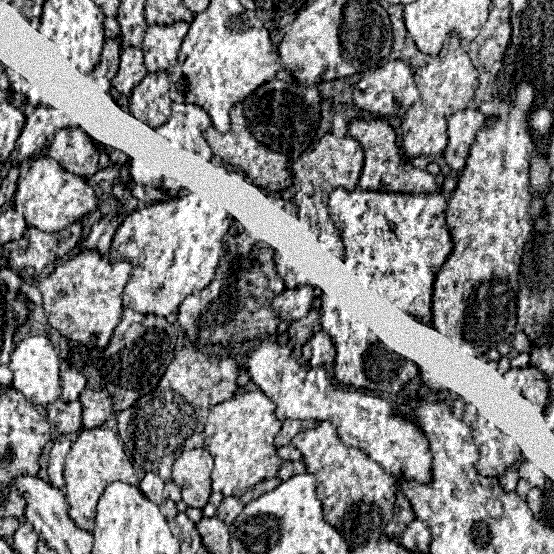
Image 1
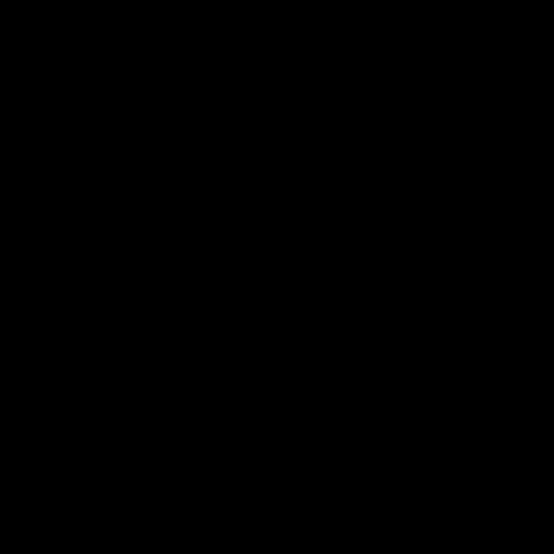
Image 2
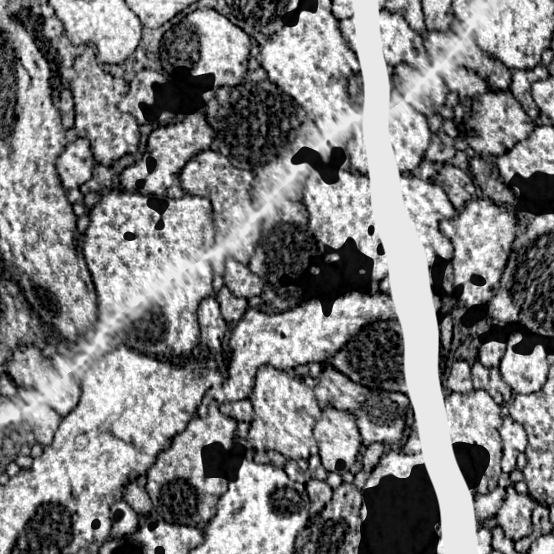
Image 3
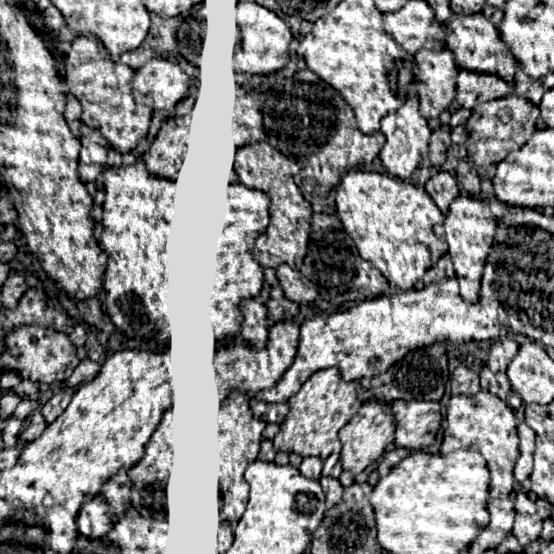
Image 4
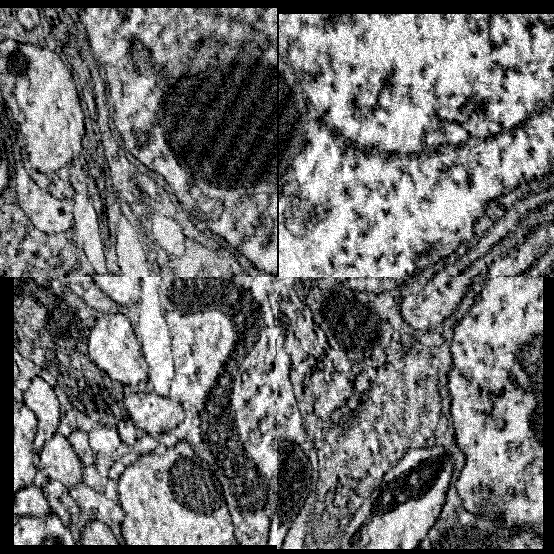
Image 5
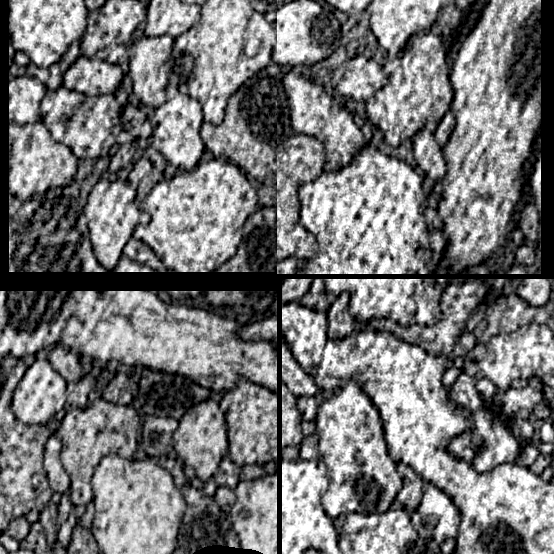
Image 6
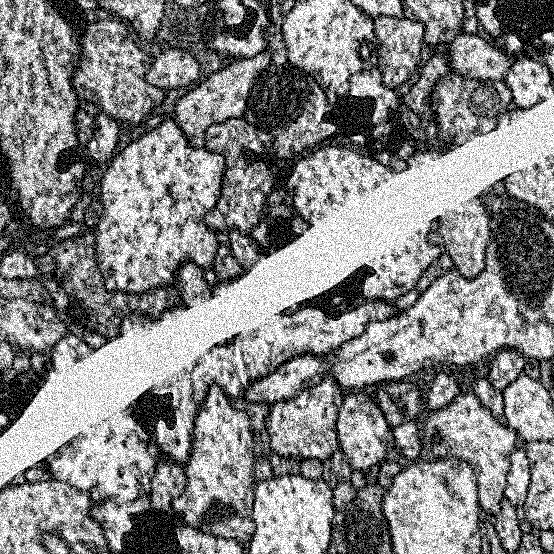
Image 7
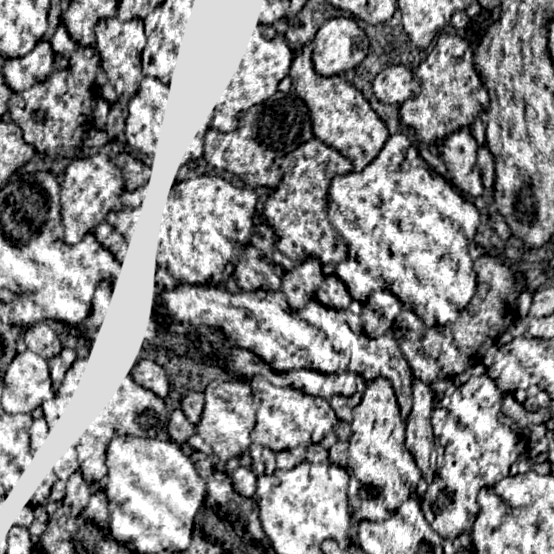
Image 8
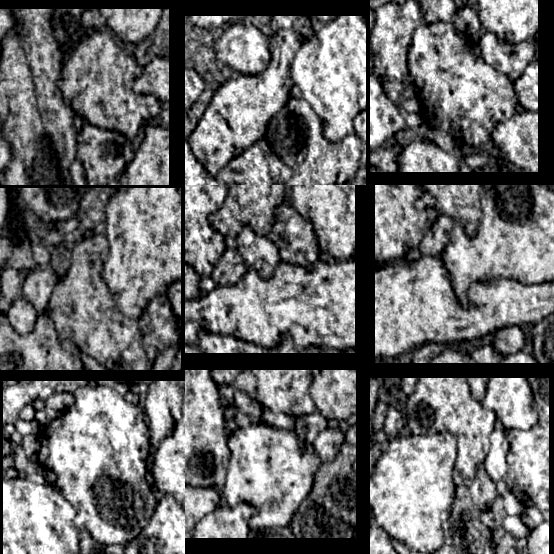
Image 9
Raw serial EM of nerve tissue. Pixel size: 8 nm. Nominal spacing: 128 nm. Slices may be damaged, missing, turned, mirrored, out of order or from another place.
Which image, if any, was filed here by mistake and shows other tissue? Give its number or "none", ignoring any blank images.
5

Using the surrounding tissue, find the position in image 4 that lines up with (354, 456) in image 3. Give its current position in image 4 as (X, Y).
(373, 461)

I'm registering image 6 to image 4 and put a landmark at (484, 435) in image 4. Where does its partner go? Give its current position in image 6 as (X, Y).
(96, 448)

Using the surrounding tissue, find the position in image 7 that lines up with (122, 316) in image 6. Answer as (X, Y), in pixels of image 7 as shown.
(442, 320)

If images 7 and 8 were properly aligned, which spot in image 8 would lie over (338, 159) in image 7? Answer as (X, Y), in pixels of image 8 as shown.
(205, 187)

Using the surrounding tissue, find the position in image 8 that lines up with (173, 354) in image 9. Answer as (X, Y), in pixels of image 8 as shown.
(403, 363)

